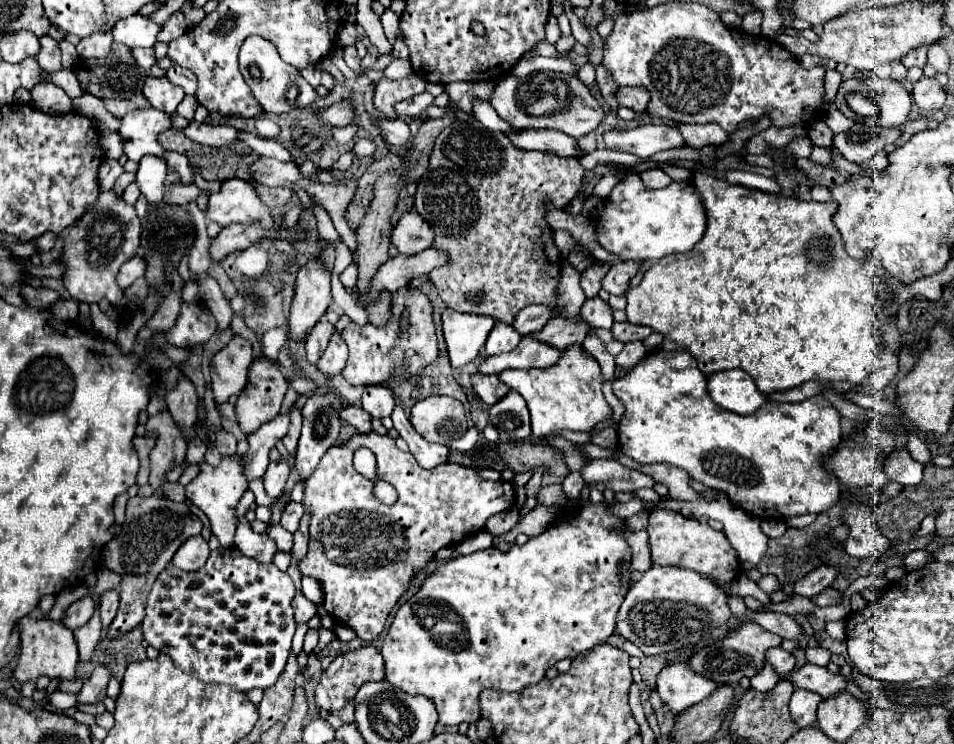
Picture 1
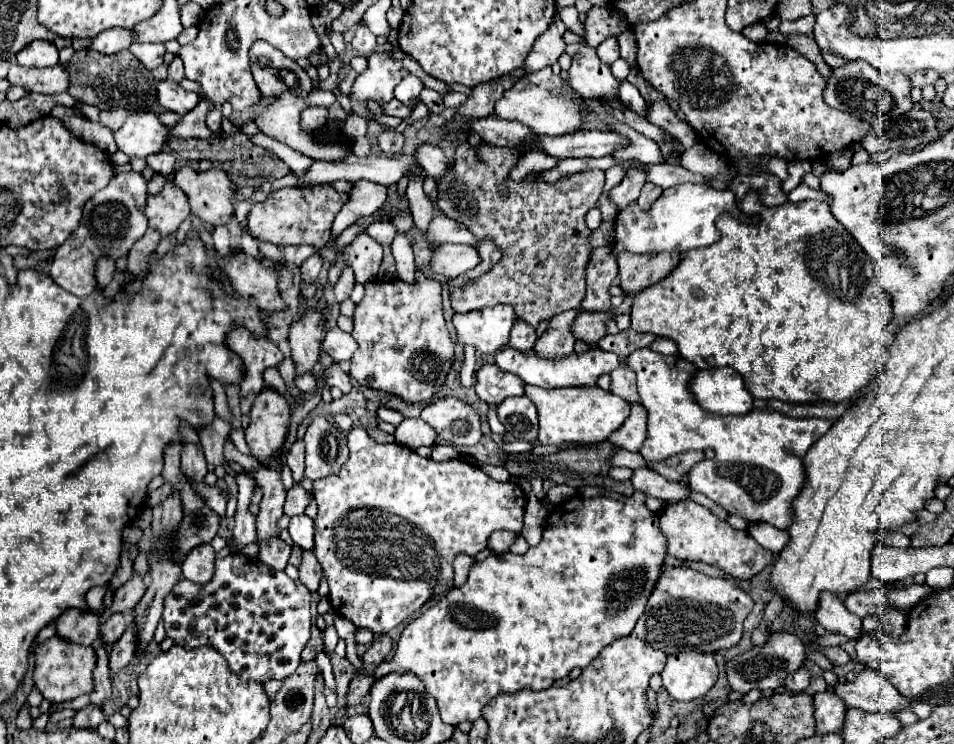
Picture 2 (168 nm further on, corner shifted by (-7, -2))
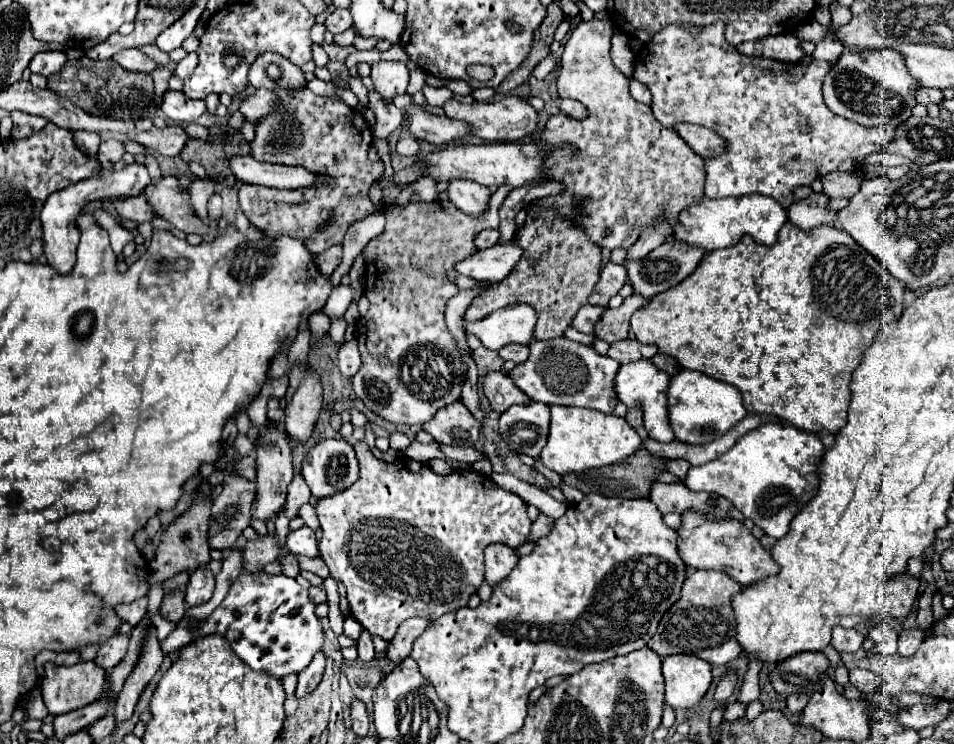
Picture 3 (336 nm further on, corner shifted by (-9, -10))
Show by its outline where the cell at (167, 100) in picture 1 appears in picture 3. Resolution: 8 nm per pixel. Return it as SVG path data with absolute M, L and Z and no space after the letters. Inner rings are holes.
M172 90L164 94L160 108L172 122L178 124L190 124L206 112L204 100L190 100L182 92L172 92Z

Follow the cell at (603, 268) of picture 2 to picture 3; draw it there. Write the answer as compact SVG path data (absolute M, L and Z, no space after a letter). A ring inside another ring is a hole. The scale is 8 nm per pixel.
M608 262L600 272L600 280L598 280L598 284L596 284L588 302L592 306L606 308L608 300L612 296L616 296L624 284L626 284L626 268L622 264Z

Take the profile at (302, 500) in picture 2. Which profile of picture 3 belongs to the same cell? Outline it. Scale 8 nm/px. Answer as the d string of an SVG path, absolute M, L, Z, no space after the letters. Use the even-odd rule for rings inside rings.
M304 504L302 508L300 508L300 512L298 512L298 516L304 520L304 524L306 526L310 526L312 530L316 530L320 524L318 524L318 518L316 518L316 510L314 510L314 506L312 504Z

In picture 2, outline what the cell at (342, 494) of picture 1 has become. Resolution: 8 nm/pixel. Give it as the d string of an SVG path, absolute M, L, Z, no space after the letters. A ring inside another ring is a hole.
M364 428L350 430L348 448L350 458L342 470L314 482L317 516L313 520L316 526L313 551L328 576L328 598L334 610L358 628L370 628L374 634L390 632L418 612L432 596L446 594L452 588L452 564L458 554L476 556L486 548L486 540L494 530L522 530L526 494L520 484L496 482L462 458L434 462L396 442L378 444Z

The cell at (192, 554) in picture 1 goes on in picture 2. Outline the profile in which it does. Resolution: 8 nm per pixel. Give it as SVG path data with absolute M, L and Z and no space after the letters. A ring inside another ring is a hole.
M210 544L194 548L182 562L182 574L196 584L208 584L214 576L214 550Z

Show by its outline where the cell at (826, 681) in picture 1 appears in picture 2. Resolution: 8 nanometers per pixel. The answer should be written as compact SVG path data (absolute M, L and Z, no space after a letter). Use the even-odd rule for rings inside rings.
M864 670L856 676L854 682L840 682L836 686L836 694L850 706L850 708L862 708L868 712L900 712L904 708L910 708L910 700L900 696L896 688L878 672Z

